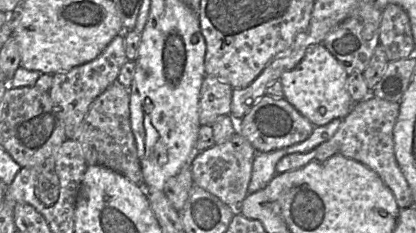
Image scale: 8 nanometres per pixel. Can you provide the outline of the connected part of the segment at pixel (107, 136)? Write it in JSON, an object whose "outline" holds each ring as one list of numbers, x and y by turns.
{"outline":[[115,81,90,105,74,138,81,146,87,165,101,165,144,187,137,146,130,121,130,89]]}

